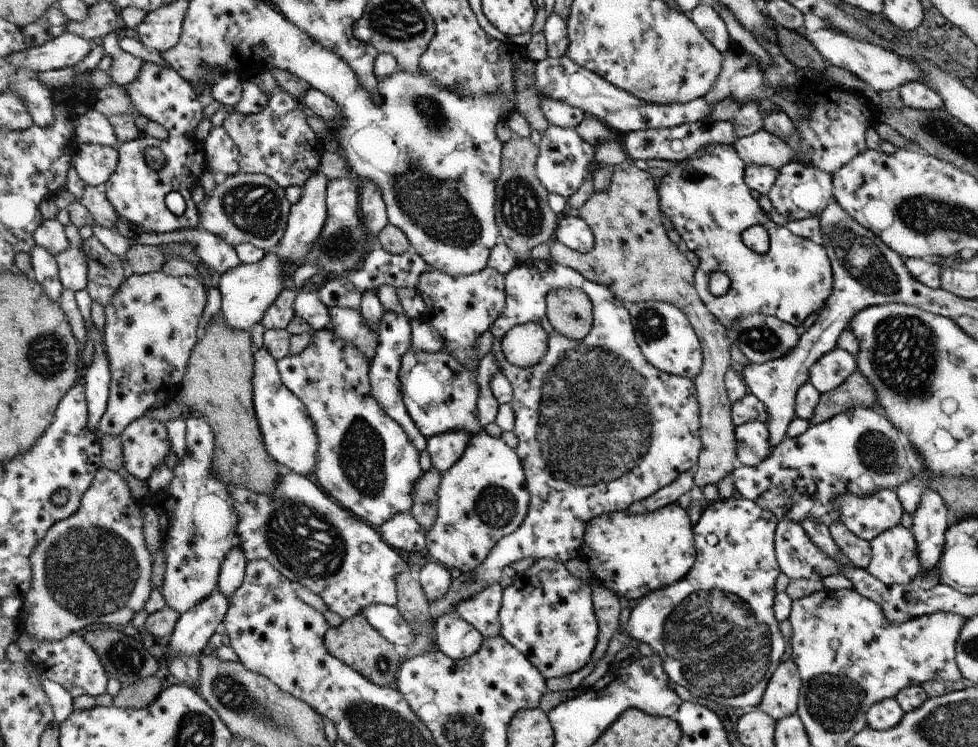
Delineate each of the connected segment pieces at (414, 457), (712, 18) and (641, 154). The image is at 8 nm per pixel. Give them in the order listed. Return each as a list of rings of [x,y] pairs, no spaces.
[[[326,328],[313,331],[310,343],[300,354],[286,355],[277,361],[282,382],[306,404],[309,415],[316,424],[318,450],[314,478],[354,516],[370,521],[375,527],[381,527],[394,515],[411,513],[413,492],[424,473],[418,463],[420,451],[410,442],[401,425],[384,412],[372,395],[370,367],[371,360],[367,359],[361,349],[348,344]]]
[[[701,2],[689,14],[689,17],[703,32],[704,36],[710,40],[714,48],[724,53],[728,47],[732,46],[732,40],[726,30],[726,24],[711,6]]]
[[[710,118],[696,121],[695,123],[684,123],[672,128],[646,129],[630,131],[626,133],[624,148],[632,160],[670,160],[681,163],[690,160],[698,151],[704,147],[720,143],[722,145],[732,145],[736,143],[738,137],[734,131],[734,126],[730,121],[711,121]]]

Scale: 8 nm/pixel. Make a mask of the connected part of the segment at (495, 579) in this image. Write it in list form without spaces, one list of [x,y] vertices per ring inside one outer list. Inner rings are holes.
[[[528,259],[518,262],[517,265],[505,274],[506,286],[506,300],[504,312],[494,321],[492,327],[488,330],[493,336],[491,352],[496,359],[497,365],[501,369],[501,373],[508,378],[513,388],[513,397],[510,406],[515,414],[514,434],[518,439],[518,446],[516,452],[523,462],[526,472],[526,484],[530,492],[530,504],[524,522],[516,531],[511,532],[504,538],[500,539],[493,550],[489,552],[488,558],[481,565],[478,565],[473,571],[467,572],[460,578],[453,580],[444,598],[434,601],[431,607],[431,624],[445,615],[448,611],[454,611],[458,603],[462,599],[469,599],[471,596],[478,595],[484,591],[486,587],[492,583],[498,583],[504,574],[502,571],[506,566],[512,566],[517,560],[524,559],[529,556],[543,557],[547,556],[551,559],[561,560],[567,563],[570,559],[576,558],[580,554],[580,548],[586,544],[584,536],[586,536],[586,526],[594,520],[597,516],[613,514],[614,511],[626,511],[637,503],[638,500],[647,499],[661,488],[668,487],[670,483],[674,482],[682,472],[690,471],[690,468],[698,462],[700,458],[702,447],[704,443],[701,440],[701,422],[698,422],[698,416],[701,416],[701,405],[697,399],[696,382],[687,379],[686,377],[679,377],[671,375],[667,372],[662,372],[657,369],[652,363],[645,359],[641,352],[641,347],[637,343],[636,331],[633,328],[632,317],[630,316],[628,305],[624,304],[615,294],[613,289],[608,288],[605,284],[588,280],[582,276],[581,272],[560,263],[548,260]],[[560,287],[580,287],[590,297],[593,302],[593,325],[590,332],[582,340],[574,340],[560,334],[548,320],[547,310],[545,306],[545,296],[549,290],[559,289]],[[526,322],[540,322],[544,330],[548,333],[548,344],[546,354],[535,365],[528,368],[519,368],[508,363],[504,354],[501,351],[500,345],[504,334],[512,327],[520,323]]]

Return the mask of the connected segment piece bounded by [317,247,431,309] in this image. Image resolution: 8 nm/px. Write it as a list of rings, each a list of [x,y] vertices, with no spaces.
[[[375,248],[370,252],[362,267],[358,270],[350,271],[340,277],[325,282],[324,286],[318,288],[319,299],[329,308],[350,307],[359,309],[361,307],[361,298],[367,292],[377,292],[382,284],[389,284],[396,289],[406,287],[409,289],[418,289],[419,278],[421,274],[430,270],[429,264],[413,249],[408,249],[401,255],[393,255],[382,248]]]

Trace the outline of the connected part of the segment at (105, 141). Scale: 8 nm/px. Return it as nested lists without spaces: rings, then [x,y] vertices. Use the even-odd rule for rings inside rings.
[[[91,108],[86,114],[77,116],[74,127],[76,144],[99,144],[116,148],[120,141],[108,117]]]

